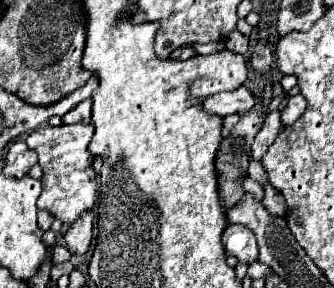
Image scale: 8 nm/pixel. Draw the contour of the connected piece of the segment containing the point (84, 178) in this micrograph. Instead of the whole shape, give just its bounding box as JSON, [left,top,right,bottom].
[26,124,96,224]

